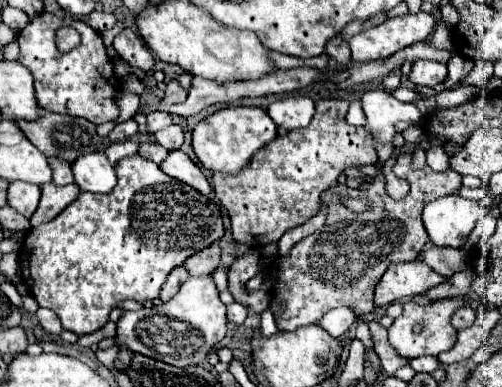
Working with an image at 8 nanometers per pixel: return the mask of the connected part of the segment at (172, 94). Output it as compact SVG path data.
M170 80L168 86L166 86L166 92L164 92L164 102L170 102L170 104L178 104L178 102L184 102L188 96L188 90L184 90L178 80Z

